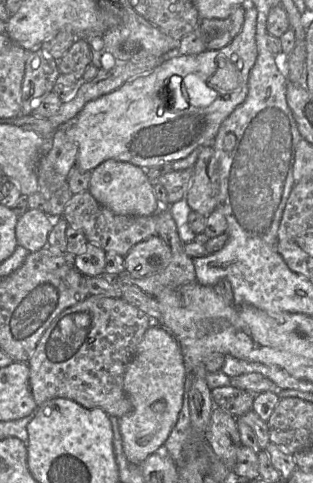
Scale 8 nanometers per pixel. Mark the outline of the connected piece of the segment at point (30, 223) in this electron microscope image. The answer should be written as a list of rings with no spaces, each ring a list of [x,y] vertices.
[[[28,209],[18,218],[16,240],[19,246],[28,251],[37,252],[45,248],[48,236],[54,225],[54,219],[38,209]]]

